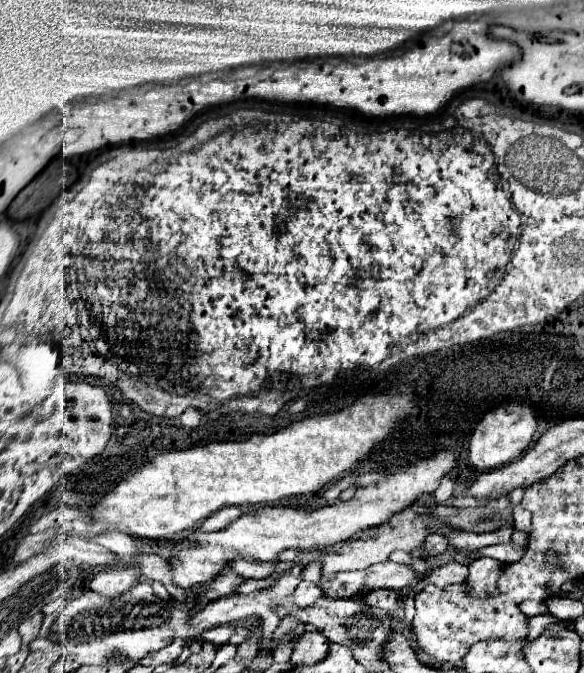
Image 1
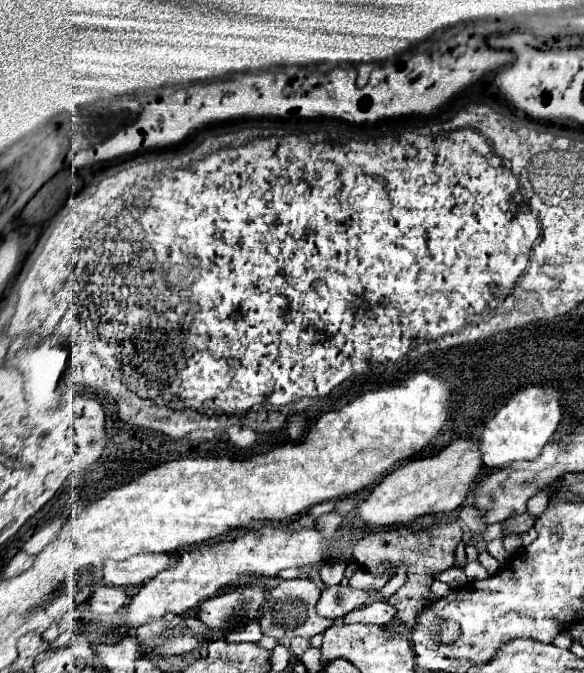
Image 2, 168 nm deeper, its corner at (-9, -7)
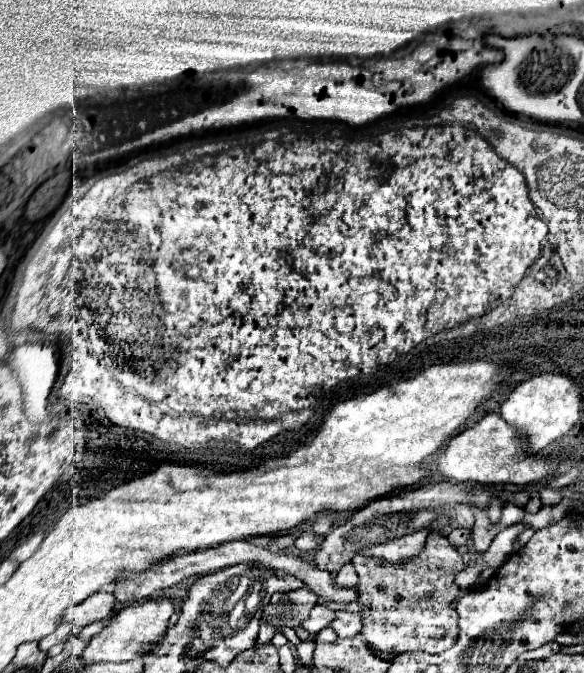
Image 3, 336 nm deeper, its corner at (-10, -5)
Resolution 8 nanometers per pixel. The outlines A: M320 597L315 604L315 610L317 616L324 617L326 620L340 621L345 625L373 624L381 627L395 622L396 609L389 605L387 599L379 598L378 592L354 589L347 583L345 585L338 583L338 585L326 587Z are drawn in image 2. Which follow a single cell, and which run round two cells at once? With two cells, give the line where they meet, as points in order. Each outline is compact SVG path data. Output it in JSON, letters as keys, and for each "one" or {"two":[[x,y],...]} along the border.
{"A":{"two":[[379,598],[354,608],[338,620]]}}

